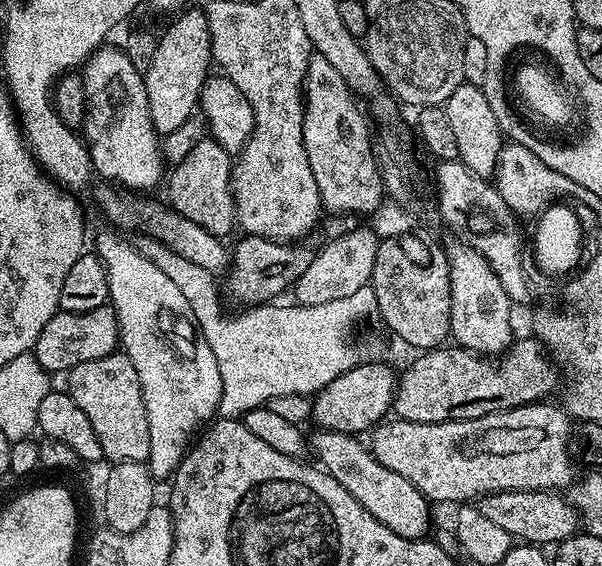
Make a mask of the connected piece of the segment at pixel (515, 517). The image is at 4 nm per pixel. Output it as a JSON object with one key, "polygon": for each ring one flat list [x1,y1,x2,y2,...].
{"polygon":[[501,490,483,494,476,505,484,517,492,520,498,527,504,528,511,539,526,544,557,544,570,538,580,530,580,513,569,497,549,490]]}

